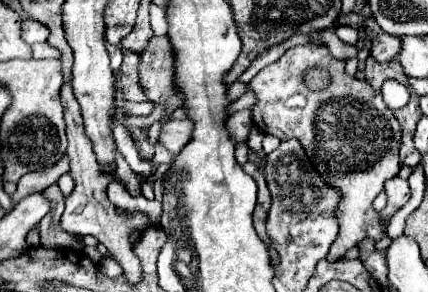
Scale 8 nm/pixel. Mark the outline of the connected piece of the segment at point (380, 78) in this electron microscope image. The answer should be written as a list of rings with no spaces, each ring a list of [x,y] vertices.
[[[368,57],[366,59],[366,69],[364,69],[364,81],[380,91],[382,83],[386,79],[396,79],[396,81],[408,85],[406,75],[404,75],[404,71],[402,71],[398,61],[396,63],[380,63],[374,57]]]

